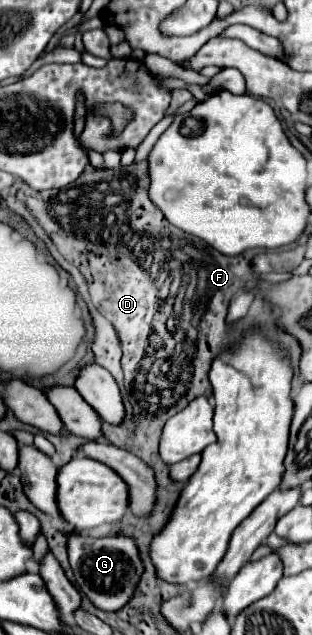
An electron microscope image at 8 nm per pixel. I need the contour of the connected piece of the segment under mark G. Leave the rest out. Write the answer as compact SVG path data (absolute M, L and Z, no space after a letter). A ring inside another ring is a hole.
M69 534L69 562L75 574L75 584L97 608L107 612L115 612L131 600L137 580L143 572L135 542L125 536L91 538L83 534Z

